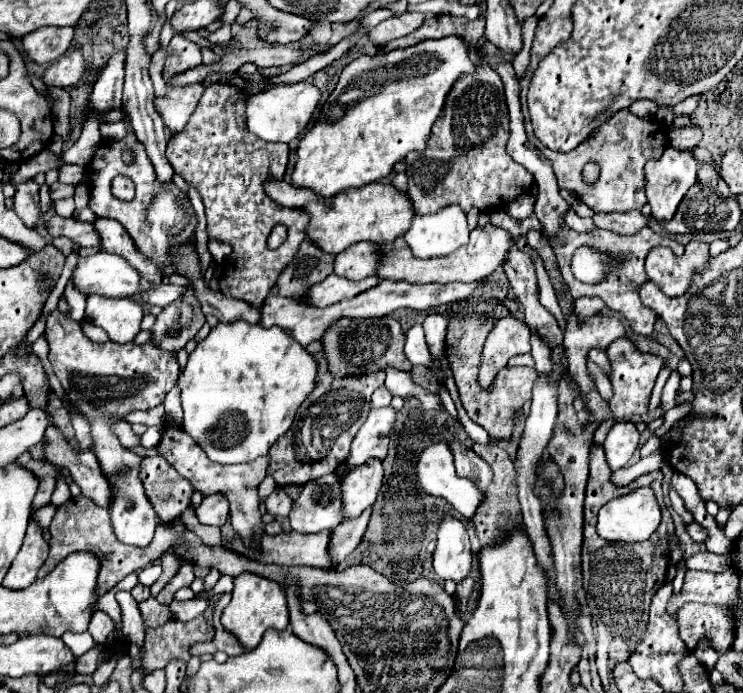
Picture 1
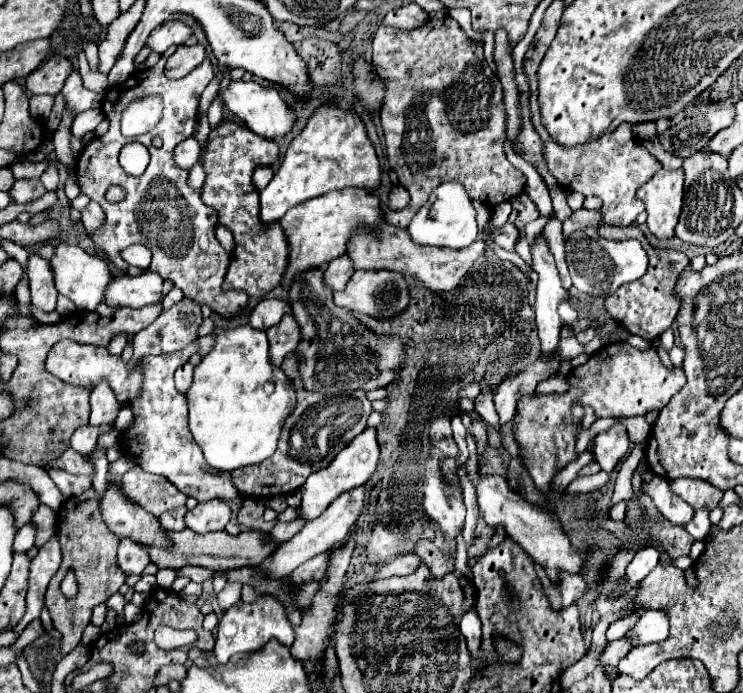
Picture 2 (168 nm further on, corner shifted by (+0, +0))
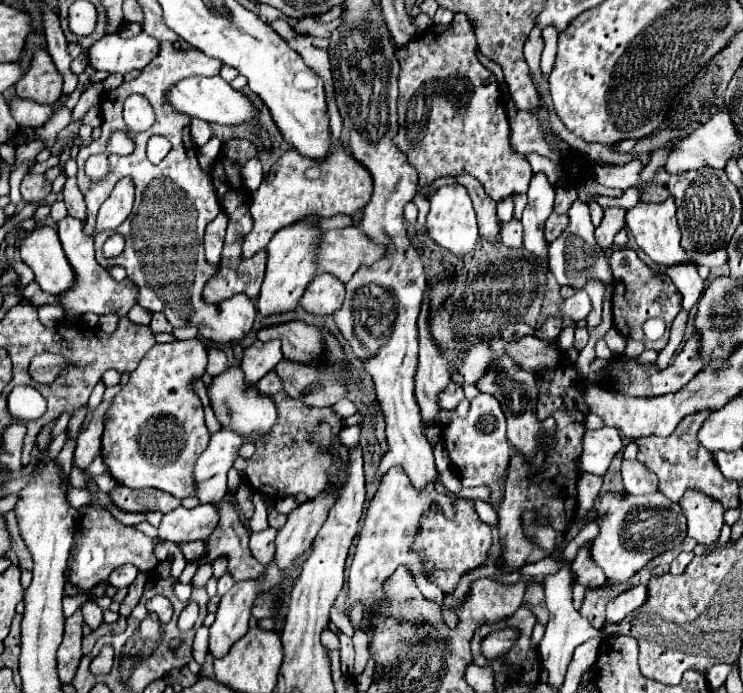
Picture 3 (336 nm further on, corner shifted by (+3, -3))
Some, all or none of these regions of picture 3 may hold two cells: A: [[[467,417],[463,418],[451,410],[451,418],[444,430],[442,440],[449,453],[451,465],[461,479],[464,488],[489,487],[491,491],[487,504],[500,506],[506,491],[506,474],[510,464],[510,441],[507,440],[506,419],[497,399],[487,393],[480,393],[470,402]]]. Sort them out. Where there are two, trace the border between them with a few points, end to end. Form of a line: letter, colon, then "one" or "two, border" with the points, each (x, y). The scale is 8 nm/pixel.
A: one

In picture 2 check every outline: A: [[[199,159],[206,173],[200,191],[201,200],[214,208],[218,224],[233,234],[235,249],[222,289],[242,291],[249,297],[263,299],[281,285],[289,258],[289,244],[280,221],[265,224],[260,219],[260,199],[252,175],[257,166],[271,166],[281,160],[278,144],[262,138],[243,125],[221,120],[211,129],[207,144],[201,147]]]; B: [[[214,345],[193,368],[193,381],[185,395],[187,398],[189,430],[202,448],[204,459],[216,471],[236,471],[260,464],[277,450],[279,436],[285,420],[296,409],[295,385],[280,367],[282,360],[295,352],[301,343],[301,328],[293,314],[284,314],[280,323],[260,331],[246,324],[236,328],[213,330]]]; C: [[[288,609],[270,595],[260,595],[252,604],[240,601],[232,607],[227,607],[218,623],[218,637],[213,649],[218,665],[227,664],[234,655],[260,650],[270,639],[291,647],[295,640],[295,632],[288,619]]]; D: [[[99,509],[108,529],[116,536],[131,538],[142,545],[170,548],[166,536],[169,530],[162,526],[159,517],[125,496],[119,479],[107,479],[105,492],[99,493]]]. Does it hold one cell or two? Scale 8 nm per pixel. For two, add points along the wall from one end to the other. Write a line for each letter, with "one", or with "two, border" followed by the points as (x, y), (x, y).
A: one
B: two, border (266, 331), (268, 356), (279, 366)
C: one
D: one

